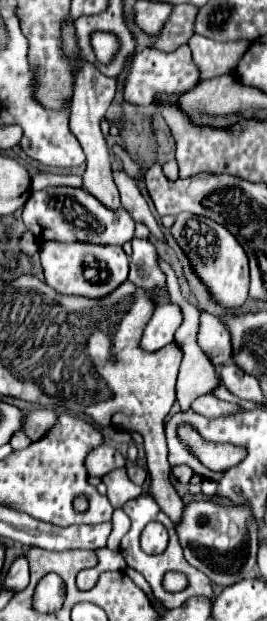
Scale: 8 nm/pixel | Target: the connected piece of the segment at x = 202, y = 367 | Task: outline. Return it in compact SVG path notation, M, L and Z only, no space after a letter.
M192 306L184 308L184 322L176 332L176 344L184 352L184 360L178 376L178 404L180 410L190 410L190 404L202 396L212 392L218 386L218 376L206 354L196 344L200 312Z

